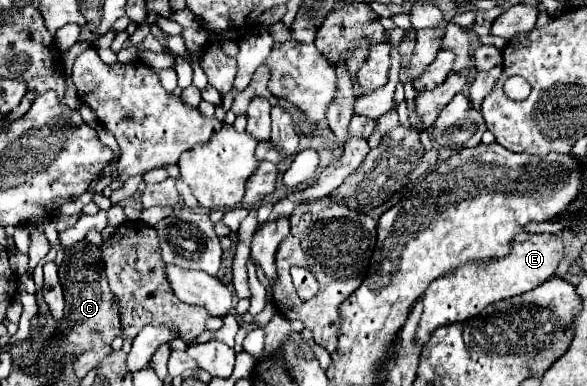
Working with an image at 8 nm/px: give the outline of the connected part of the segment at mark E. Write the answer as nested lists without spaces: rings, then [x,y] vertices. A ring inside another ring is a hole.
[[[518,233],[516,241],[512,241],[512,249],[506,257],[492,261],[488,265],[466,263],[466,265],[458,267],[452,275],[436,279],[426,289],[426,295],[422,297],[424,313],[420,317],[414,341],[418,345],[424,345],[424,343],[428,343],[434,329],[438,329],[442,325],[472,319],[496,301],[510,299],[510,297],[516,297],[518,293],[532,291],[534,287],[542,285],[544,281],[548,281],[554,275],[554,271],[562,259],[564,259],[564,243],[555,234]]]

